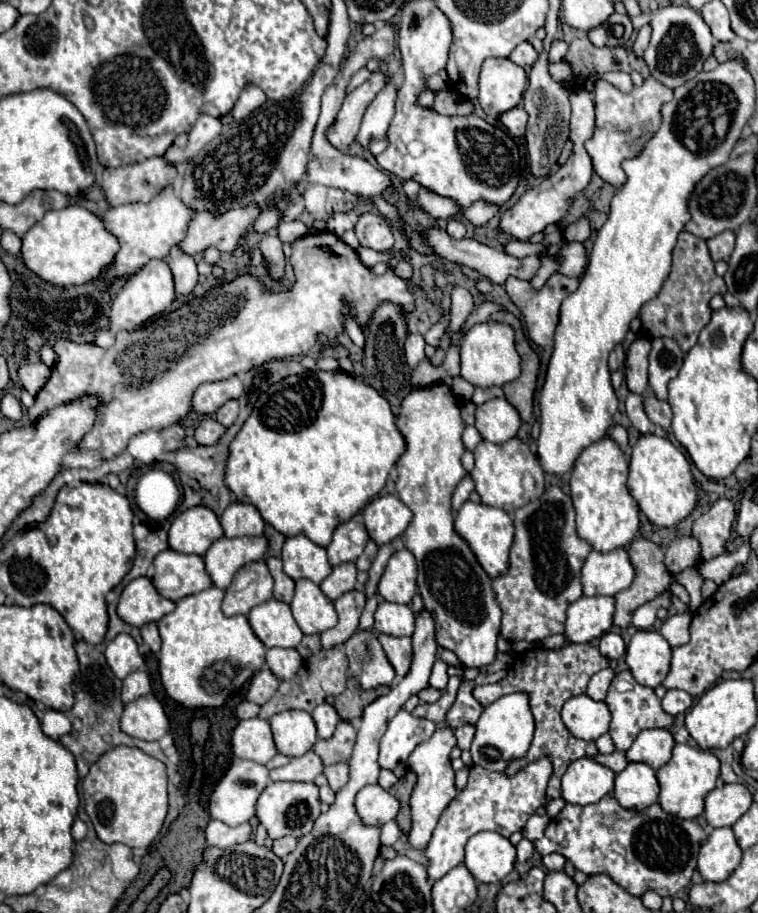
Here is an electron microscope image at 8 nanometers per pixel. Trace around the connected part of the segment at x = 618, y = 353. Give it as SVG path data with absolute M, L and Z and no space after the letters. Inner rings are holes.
M620 343L620 345L616 345L616 347L612 349L612 353L610 353L610 371L622 369L622 367L624 367L624 359L626 359L626 355L624 355L624 345Z

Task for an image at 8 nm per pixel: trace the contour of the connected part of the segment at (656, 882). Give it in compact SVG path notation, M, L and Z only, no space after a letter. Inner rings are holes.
M604 795L598 803L584 805L584 807L568 803L560 811L560 815L550 821L544 836L534 843L534 847L541 856L554 852L564 855L568 861L574 863L578 871L586 875L608 873L620 887L624 887L628 893L636 897L642 897L648 889L654 889L662 897L676 897L676 893L690 883L692 873L696 869L700 845L704 841L706 841L706 833L696 821L668 815L662 811L658 803L644 811L632 811L632 809L620 807L612 795Z

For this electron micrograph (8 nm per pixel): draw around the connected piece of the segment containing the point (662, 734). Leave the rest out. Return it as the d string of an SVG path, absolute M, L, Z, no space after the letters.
M644 729L634 739L632 747L626 751L628 761L646 763L652 769L660 769L672 757L674 737L666 729Z

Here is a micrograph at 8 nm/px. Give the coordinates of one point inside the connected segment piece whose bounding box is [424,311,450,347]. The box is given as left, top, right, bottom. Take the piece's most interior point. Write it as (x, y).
(433, 336)

